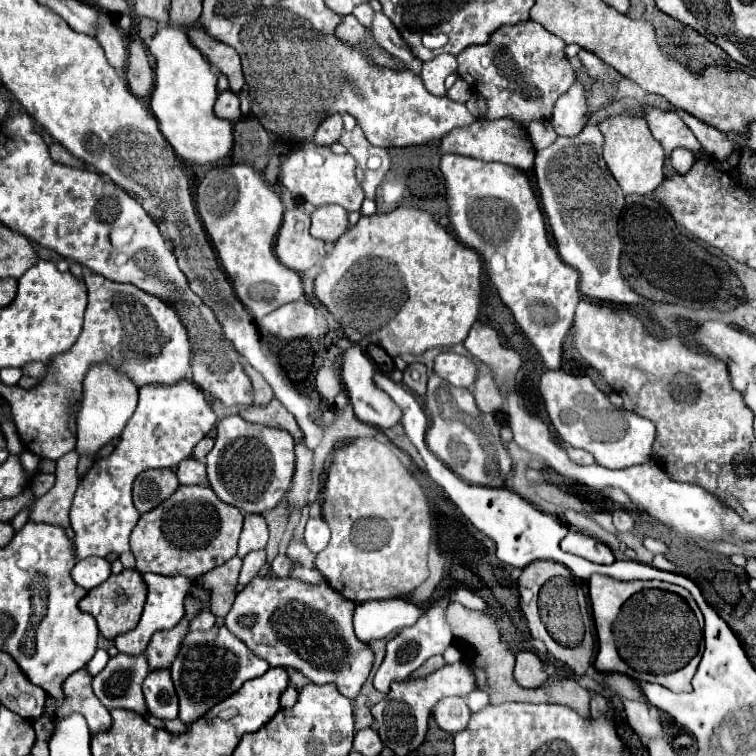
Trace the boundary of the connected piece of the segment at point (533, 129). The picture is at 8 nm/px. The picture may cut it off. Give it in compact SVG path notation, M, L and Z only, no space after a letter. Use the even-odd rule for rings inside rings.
M532 121L532 125L528 127L528 135L534 149L544 149L558 137L548 121Z

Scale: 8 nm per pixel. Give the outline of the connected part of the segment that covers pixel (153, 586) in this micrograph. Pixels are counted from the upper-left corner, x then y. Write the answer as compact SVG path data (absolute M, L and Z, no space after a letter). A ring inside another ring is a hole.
M154 573L141 575L147 586L146 605L140 623L136 625L136 629L130 631L130 655L140 655L148 647L150 637L156 631L172 629L184 617L184 595L192 587L192 581L183 576L167 577Z

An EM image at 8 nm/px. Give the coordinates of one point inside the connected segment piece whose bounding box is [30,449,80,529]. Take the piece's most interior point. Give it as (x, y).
(53, 508)

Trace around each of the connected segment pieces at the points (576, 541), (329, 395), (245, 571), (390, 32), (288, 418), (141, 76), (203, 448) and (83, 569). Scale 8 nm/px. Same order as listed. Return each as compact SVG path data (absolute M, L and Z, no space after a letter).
M570 531L570 533L562 539L560 547L562 547L564 551L574 553L574 555L580 555L580 557L592 561L592 563L608 565L608 563L614 561L614 555L612 555L612 551L610 551L608 545L596 541L594 537L588 537L588 535L584 535L584 533L578 533L578 531Z
M320 367L318 375L316 375L316 389L322 399L334 401L334 397L342 391L342 383L340 383L338 373L330 367Z
M264 550L251 551L244 557L244 565L240 569L240 579L238 583L240 585L248 585L252 577L258 575L258 571L262 569L262 565L266 563L266 553Z
M380 11L374 13L374 19L372 19L372 35L382 49L386 49L390 55L400 59L402 63L414 61L412 53L408 53L404 39L400 39L400 33L392 27L392 21Z
M274 399L270 405L266 407L246 407L240 411L242 419L246 421L252 421L252 423L260 423L260 425L266 425L266 427L278 427L278 429L286 429L296 443L300 443L304 439L304 433L300 431L296 419L286 411L286 407Z
M130 43L126 81L130 85L130 91L140 99L146 99L154 87L154 71L150 67L144 45L140 43Z
M204 437L196 447L194 447L194 457L198 459L198 461L204 461L206 459L206 455L208 455L208 451L214 447L214 439L212 437Z
M88 557L88 559L82 559L74 565L72 569L72 579L84 587L84 589L94 589L98 587L100 583L104 583L108 577L110 577L110 563L102 557Z

